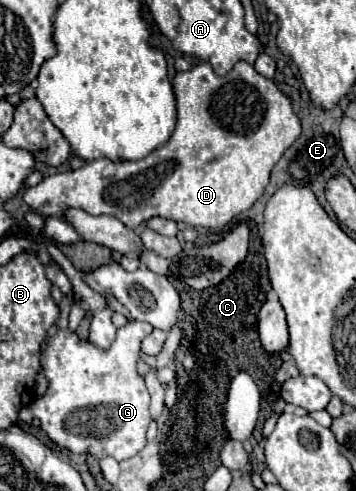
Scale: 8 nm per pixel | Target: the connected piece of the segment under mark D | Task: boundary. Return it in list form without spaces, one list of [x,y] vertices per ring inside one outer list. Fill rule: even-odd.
[[[201,62],[187,72],[177,72],[173,78],[173,92],[177,98],[177,126],[161,148],[155,148],[149,156],[135,162],[111,162],[99,158],[87,162],[79,170],[47,176],[37,186],[23,192],[25,204],[41,216],[57,218],[65,218],[71,208],[85,210],[93,216],[107,214],[119,218],[133,230],[153,216],[183,222],[187,226],[223,228],[233,216],[249,210],[263,194],[271,168],[301,134],[301,118],[293,112],[291,100],[273,80],[263,78],[247,62],[237,62],[225,76],[217,76],[209,62]]]

